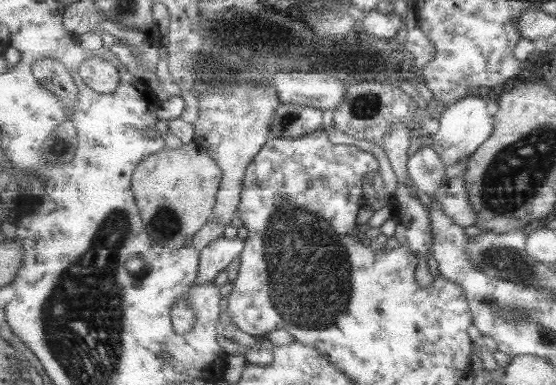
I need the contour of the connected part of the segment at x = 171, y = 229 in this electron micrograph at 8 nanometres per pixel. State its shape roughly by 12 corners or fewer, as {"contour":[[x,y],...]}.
{"contour":[[193,142],[132,177],[144,226],[171,250],[214,218],[222,169]]}

